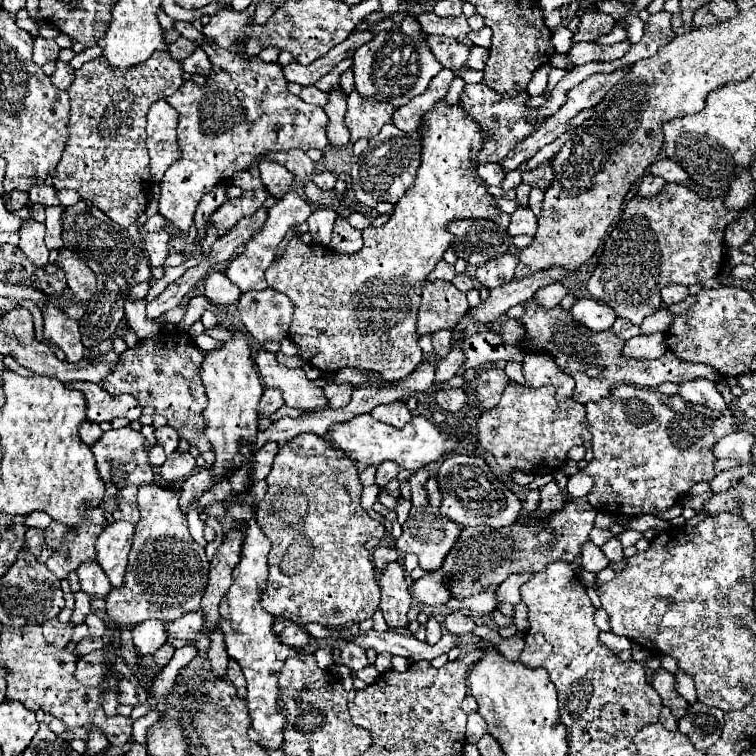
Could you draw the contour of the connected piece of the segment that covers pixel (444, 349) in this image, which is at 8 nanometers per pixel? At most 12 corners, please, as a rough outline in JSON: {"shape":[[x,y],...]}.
{"shape":[[451,330],[433,334],[435,354],[445,358],[451,348]]}

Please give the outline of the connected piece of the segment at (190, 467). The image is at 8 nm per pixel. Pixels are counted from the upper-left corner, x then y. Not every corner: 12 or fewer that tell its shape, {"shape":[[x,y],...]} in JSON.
{"shape":[[173,454],[159,468],[165,486],[195,470],[195,458]]}

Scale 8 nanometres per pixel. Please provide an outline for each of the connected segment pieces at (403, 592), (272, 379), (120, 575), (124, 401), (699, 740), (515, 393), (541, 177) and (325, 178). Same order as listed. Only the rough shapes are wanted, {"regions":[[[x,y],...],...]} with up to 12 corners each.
{"regions":[[[399,562],[379,578],[381,612],[389,628],[407,626],[409,584]],[[261,350],[265,386],[279,388],[289,408],[325,410],[323,390],[301,368],[285,368]],[[113,522],[97,538],[97,562],[113,588],[125,582],[133,524]],[[71,382],[87,398],[91,422],[139,420],[141,404],[129,394],[105,394],[99,384]],[[695,702],[679,732],[707,752],[721,736],[723,710]],[[509,384],[477,422],[503,472],[551,474],[591,440],[585,406]],[[551,162],[525,172],[523,180],[531,186],[549,186],[553,180]],[[319,172],[311,178],[319,188],[335,188],[337,178],[331,172]]]}

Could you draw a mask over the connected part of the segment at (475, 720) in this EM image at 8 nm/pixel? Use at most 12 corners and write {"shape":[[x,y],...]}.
{"shape":[[477,712],[467,720],[467,742],[477,744],[487,726]]}

